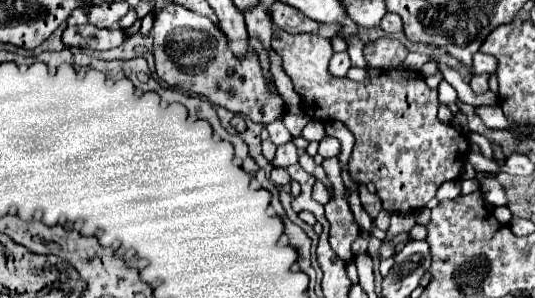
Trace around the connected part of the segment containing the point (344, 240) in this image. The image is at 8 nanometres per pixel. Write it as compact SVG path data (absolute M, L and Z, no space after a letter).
M324 159L322 167L326 169L326 173L334 185L334 199L330 199L330 203L326 205L326 219L330 223L330 245L340 259L350 261L354 257L350 245L360 235L360 229L346 203L346 195L344 195L346 187L340 177L338 159Z

